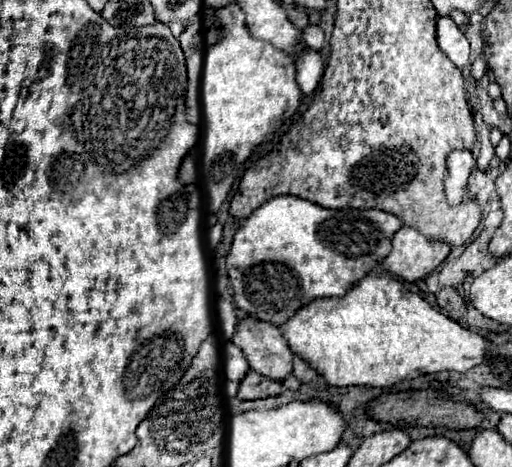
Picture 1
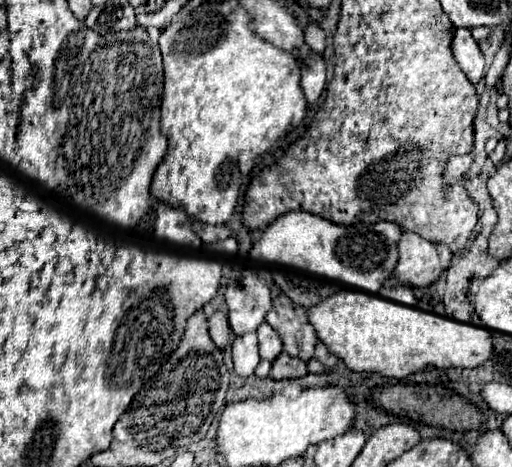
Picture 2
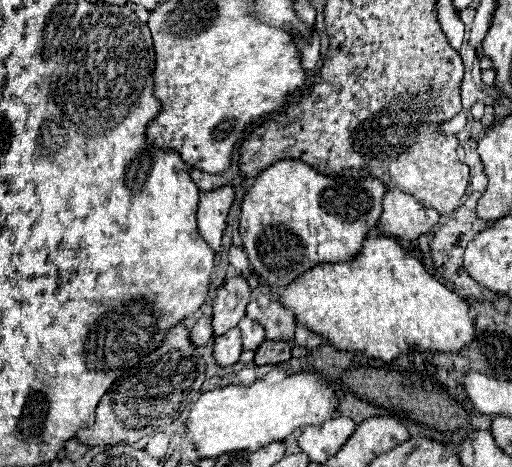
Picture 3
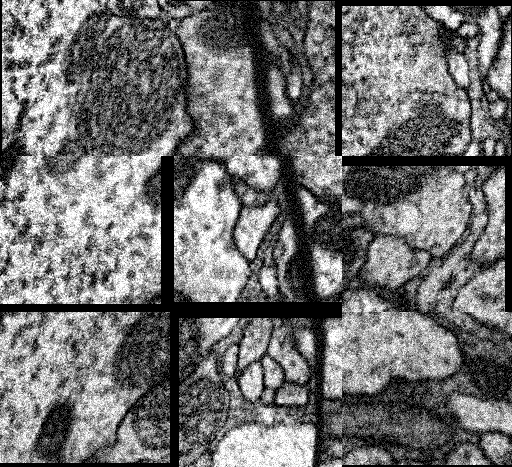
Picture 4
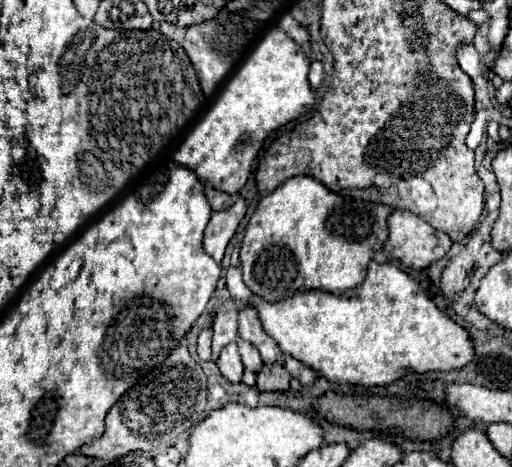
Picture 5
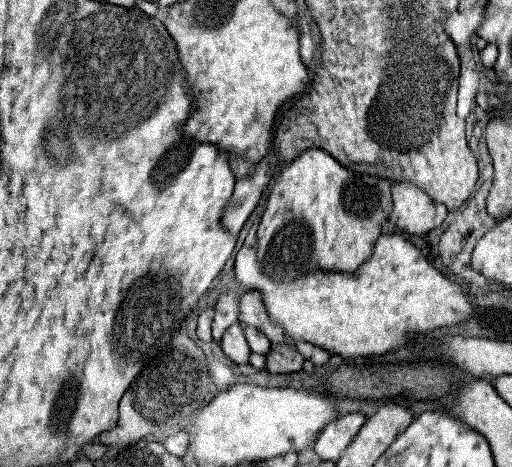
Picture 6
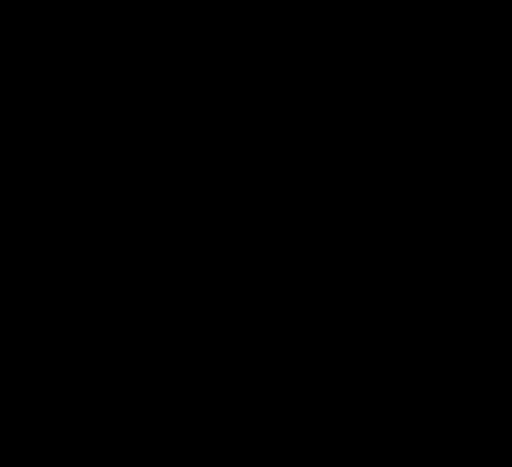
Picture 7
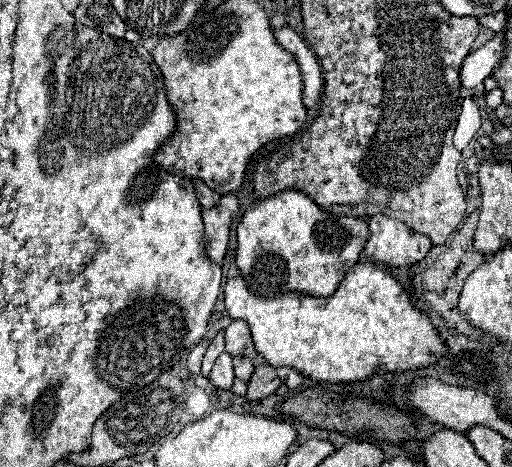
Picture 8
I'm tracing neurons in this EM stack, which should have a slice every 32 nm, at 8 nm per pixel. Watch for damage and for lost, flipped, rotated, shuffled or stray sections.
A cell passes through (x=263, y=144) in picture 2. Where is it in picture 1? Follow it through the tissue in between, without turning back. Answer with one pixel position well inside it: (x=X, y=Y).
(x=218, y=96)

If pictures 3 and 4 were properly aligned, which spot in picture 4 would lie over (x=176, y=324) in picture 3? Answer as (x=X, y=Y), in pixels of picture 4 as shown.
(x=207, y=347)

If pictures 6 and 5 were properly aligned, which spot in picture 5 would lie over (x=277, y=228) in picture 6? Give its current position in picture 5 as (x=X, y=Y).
(x=259, y=250)

